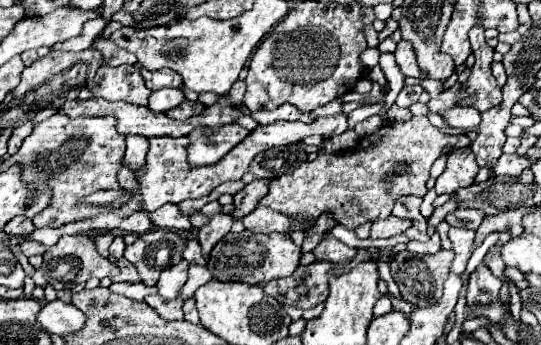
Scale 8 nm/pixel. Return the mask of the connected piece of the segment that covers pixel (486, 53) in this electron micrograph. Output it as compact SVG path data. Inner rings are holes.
M476 23L476 27L472 27L472 31L468 33L468 39L472 43L472 53L476 57L476 63L472 65L472 73L468 77L468 81L462 85L460 93L458 93L458 103L464 101L470 95L476 95L474 101L474 109L488 111L490 107L500 105L502 101L502 89L498 87L492 71L490 71L490 63L492 63L492 53L494 49L488 47L486 37L484 37L484 27L480 27L480 23Z

